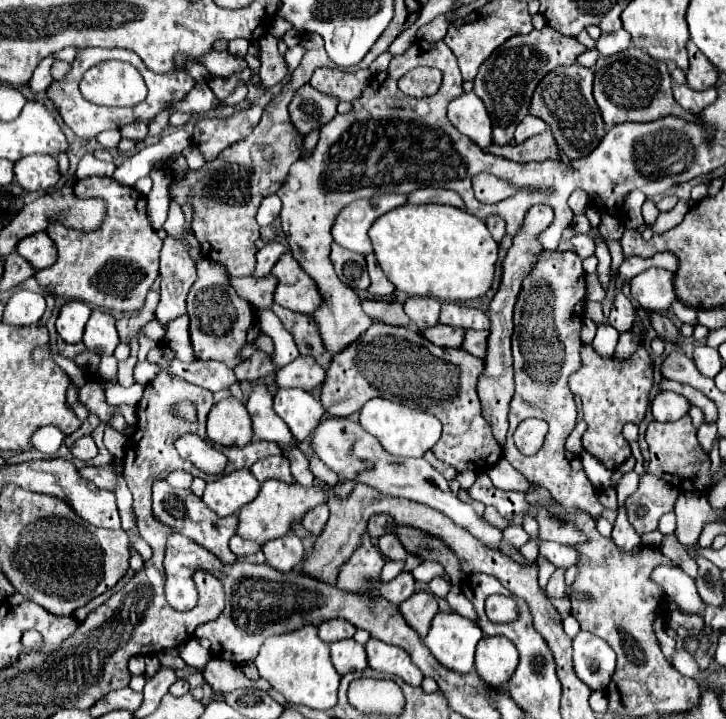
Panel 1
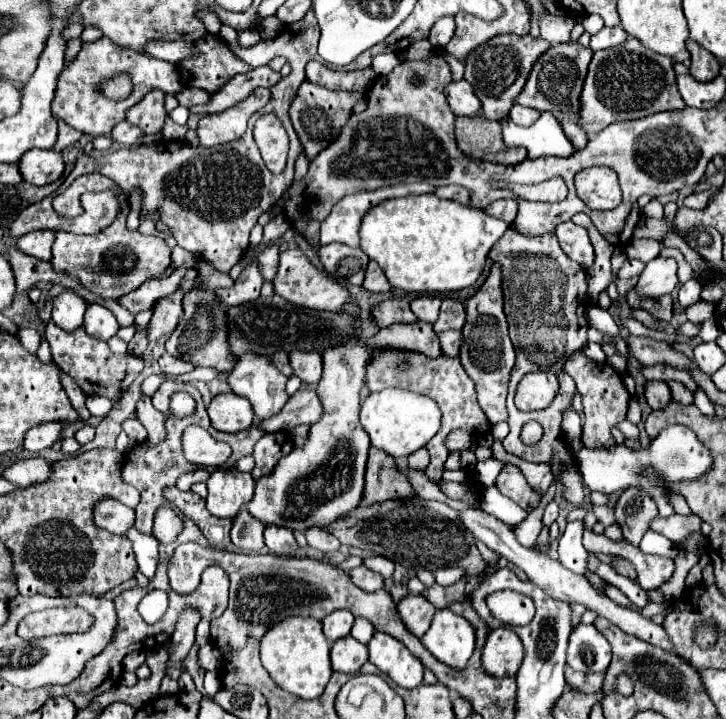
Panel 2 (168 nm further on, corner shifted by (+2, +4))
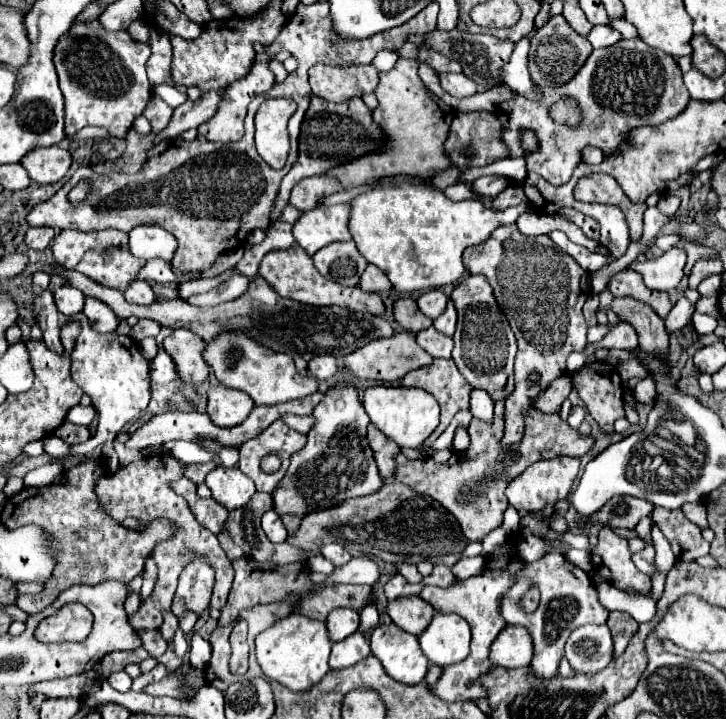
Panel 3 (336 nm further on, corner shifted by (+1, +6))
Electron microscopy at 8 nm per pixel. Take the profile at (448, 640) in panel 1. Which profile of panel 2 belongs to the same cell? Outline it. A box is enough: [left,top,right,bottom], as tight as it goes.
[421,608,475,664]

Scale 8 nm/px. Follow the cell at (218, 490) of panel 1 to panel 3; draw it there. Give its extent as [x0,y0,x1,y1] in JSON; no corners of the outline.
[206,466,256,510]

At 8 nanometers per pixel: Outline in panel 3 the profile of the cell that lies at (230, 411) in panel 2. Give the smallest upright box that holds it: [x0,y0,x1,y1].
[208,384,254,426]

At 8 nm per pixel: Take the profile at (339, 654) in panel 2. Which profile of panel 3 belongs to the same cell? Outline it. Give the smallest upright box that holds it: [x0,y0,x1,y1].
[330,632,370,670]

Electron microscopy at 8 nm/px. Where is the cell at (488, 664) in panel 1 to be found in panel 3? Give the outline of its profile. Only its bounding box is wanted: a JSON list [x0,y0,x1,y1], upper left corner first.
[490,626,532,668]

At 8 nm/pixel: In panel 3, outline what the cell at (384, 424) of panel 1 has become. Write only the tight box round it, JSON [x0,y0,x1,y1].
[364,386,440,448]

